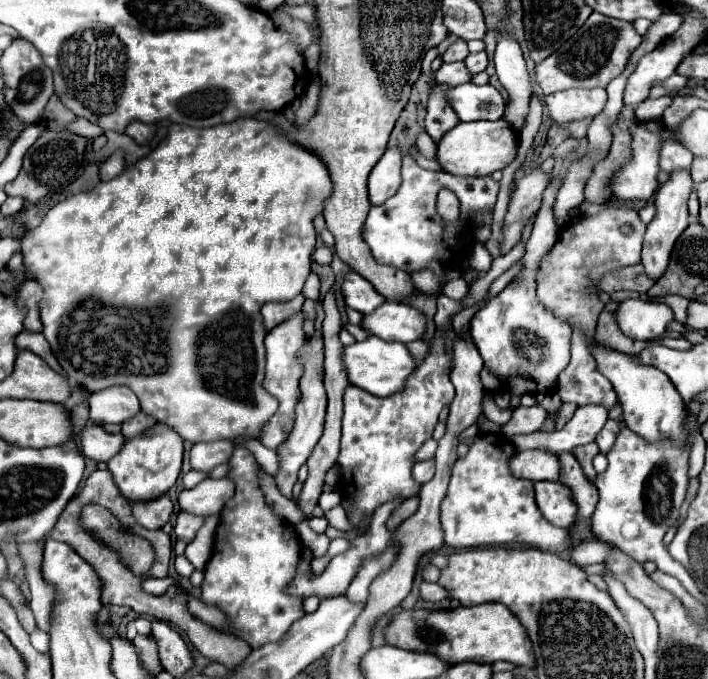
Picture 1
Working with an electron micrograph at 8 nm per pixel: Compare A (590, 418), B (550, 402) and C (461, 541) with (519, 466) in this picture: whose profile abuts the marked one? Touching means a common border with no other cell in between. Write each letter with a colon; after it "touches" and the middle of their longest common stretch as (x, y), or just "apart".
A: touches (535, 449)
B: apart
C: touches (513, 475)

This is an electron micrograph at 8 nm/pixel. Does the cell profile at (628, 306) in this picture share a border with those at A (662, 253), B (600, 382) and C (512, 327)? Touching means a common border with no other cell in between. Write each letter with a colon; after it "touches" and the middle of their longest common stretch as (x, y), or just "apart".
A: apart
B: apart
C: apart

